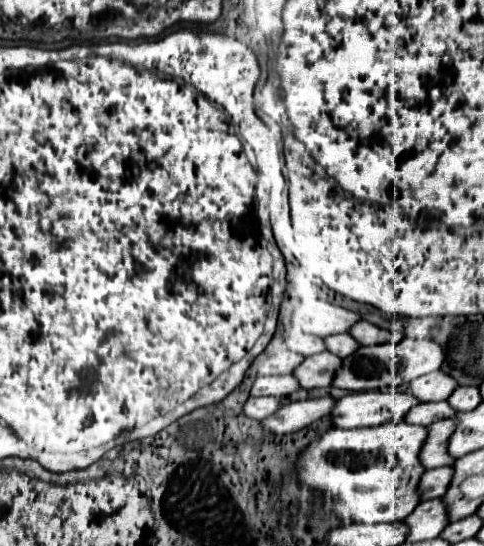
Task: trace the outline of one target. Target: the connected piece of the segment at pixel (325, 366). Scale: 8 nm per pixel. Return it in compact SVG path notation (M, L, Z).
M322 351L318 355L306 357L296 369L294 377L298 379L302 389L314 389L314 387L330 387L336 369L340 367L340 357Z

